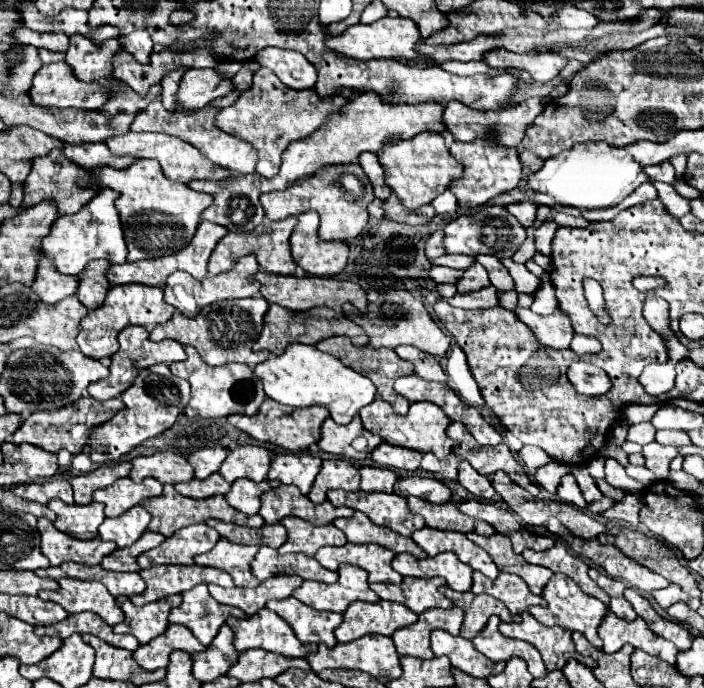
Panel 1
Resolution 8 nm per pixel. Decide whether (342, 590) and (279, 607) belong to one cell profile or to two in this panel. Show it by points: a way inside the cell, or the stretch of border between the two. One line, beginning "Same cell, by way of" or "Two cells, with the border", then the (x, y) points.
Two cells, with the border (292, 596), (295, 597), (295, 599), (301, 601), (301, 603), (304, 603), (305, 605), (310, 605), (311, 607), (313, 607), (313, 609), (343, 614)

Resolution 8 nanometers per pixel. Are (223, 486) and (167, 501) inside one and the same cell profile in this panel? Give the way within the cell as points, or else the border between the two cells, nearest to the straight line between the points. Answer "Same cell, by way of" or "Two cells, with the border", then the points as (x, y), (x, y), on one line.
Two cells, with the border (175, 486), (175, 489), (181, 495), (184, 495), (188, 498), (205, 500), (213, 497), (213, 495), (225, 496)

